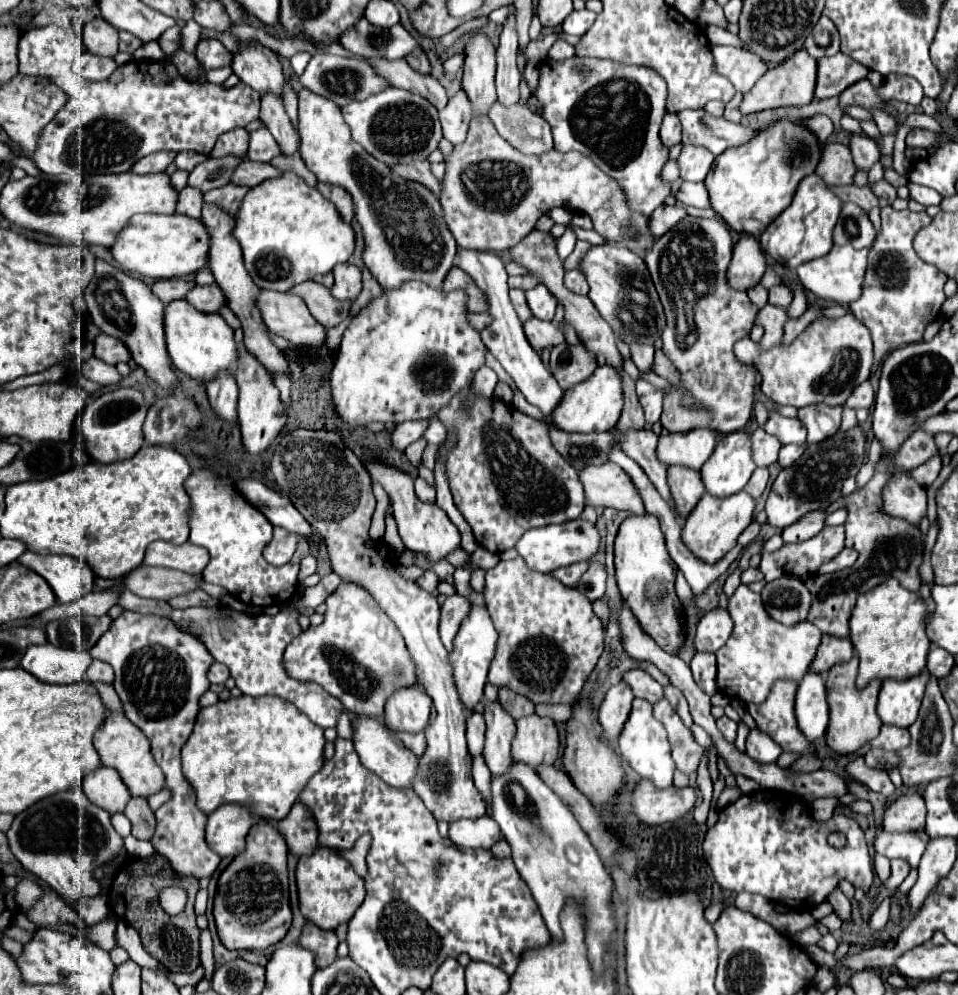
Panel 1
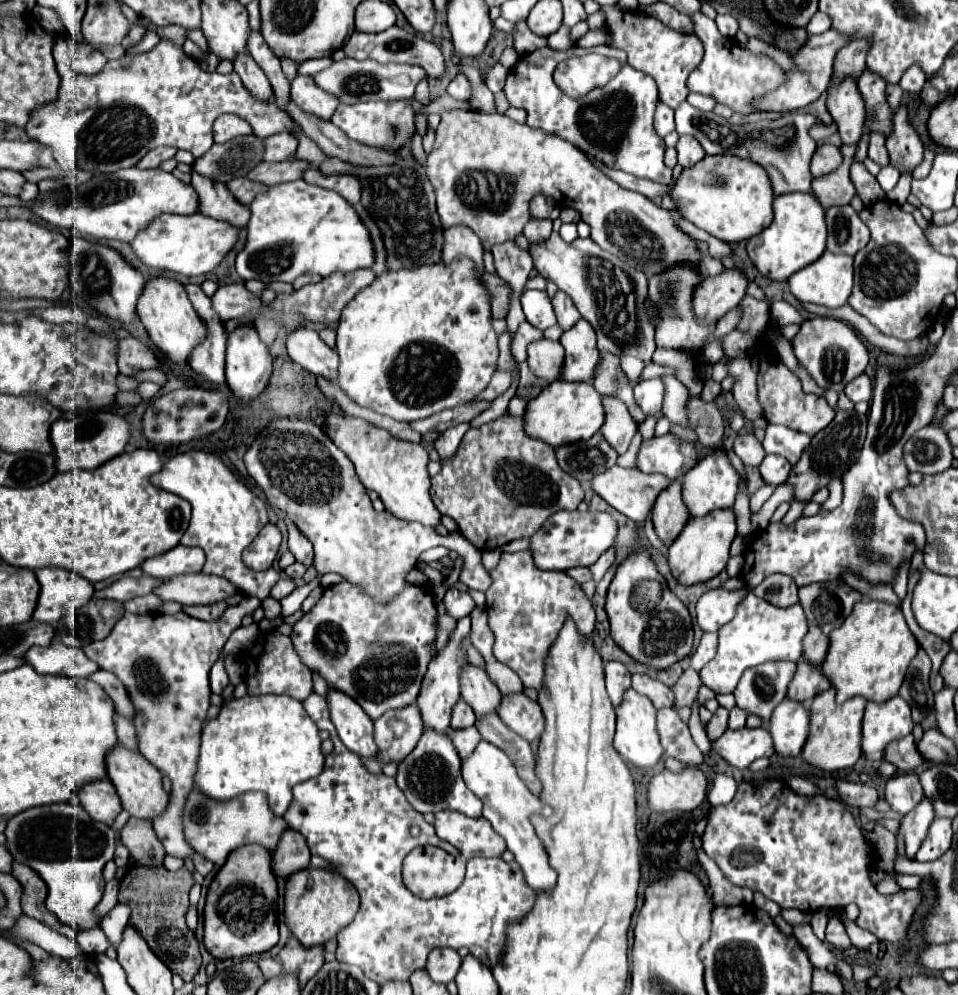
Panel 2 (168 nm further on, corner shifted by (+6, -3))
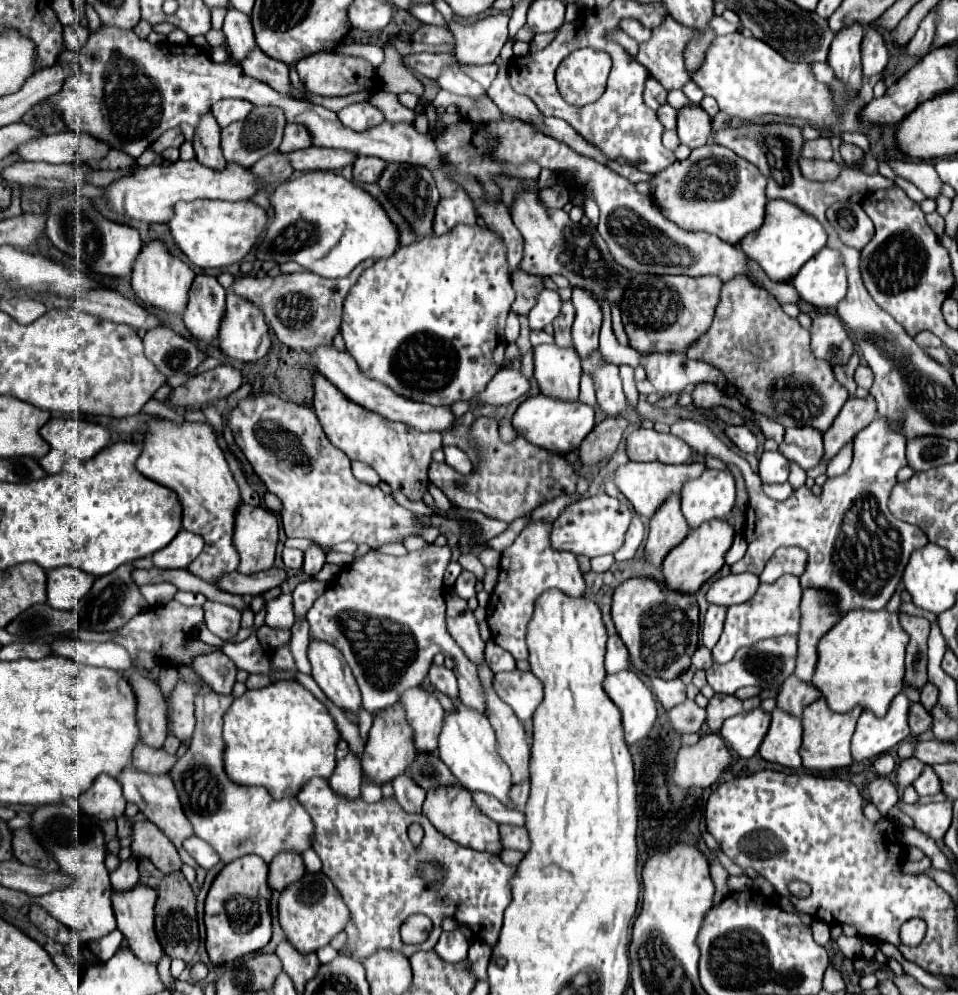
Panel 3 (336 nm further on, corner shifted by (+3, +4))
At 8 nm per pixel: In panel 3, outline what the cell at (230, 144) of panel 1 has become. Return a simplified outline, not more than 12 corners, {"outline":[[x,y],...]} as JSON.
{"outline":[[224,99],[212,105],[212,115],[224,129],[244,121],[254,107],[242,99]]}

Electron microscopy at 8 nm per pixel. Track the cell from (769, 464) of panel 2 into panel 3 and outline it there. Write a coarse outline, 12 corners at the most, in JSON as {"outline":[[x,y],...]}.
{"outline":[[778,451],[760,457],[762,483],[784,483],[788,459]]}

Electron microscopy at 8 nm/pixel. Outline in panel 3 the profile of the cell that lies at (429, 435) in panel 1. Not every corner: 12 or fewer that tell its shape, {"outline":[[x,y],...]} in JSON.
{"outline":[[454,445],[442,447],[450,467],[464,475],[472,463],[464,451]]}

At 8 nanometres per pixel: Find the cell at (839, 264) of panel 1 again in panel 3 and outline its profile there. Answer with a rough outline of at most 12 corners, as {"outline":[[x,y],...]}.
{"outline":[[824,247],[792,285],[810,305],[834,309],[846,295],[840,253]]}

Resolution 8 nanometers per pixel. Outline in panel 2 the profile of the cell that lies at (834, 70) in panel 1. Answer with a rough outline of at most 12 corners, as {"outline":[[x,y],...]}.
{"outline":[[853,40],[833,66],[835,82],[859,78],[869,40]]}

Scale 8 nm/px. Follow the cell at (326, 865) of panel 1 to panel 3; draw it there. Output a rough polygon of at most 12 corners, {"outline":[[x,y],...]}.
{"outline":[[306,873],[278,903],[300,953],[330,943],[350,911],[330,877]]}

